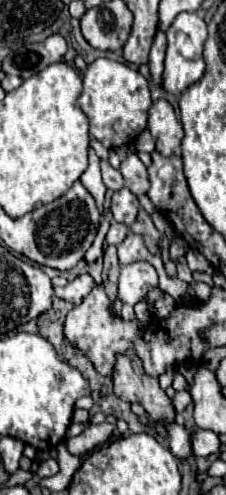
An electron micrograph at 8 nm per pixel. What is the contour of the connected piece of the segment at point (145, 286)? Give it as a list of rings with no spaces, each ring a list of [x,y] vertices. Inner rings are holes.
[[[147,260],[133,262],[121,268],[119,294],[117,294],[121,304],[143,302],[153,288],[157,288],[157,272]]]

